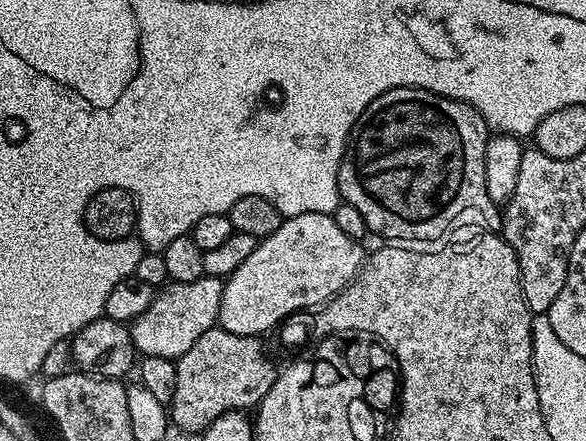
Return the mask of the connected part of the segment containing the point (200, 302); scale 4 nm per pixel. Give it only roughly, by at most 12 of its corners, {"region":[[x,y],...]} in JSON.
{"region":[[222,278],[160,289],[130,323],[136,351],[172,360],[218,323]]}

